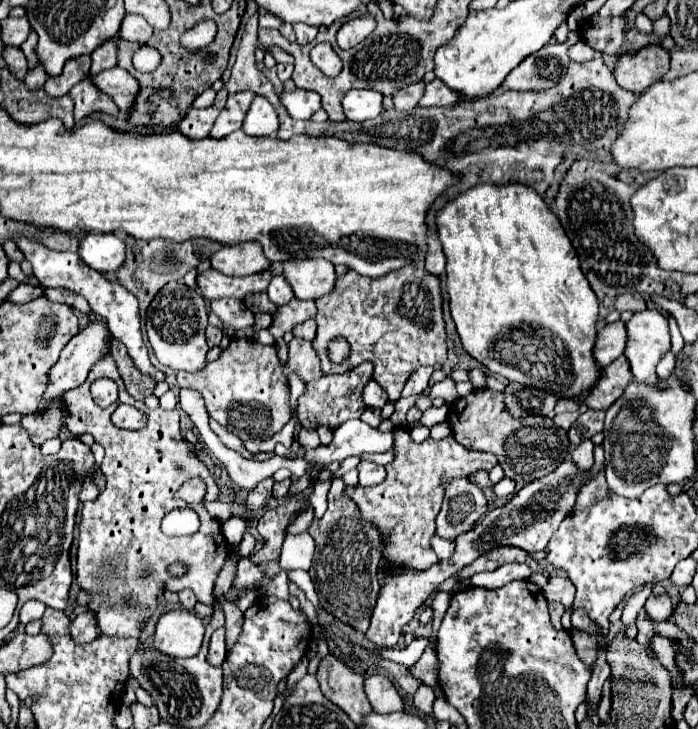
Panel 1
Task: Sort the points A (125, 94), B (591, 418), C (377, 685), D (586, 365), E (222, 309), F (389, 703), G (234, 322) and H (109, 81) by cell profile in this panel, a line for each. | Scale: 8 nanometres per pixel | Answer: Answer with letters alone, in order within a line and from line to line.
A H
B
C F
D
E G

